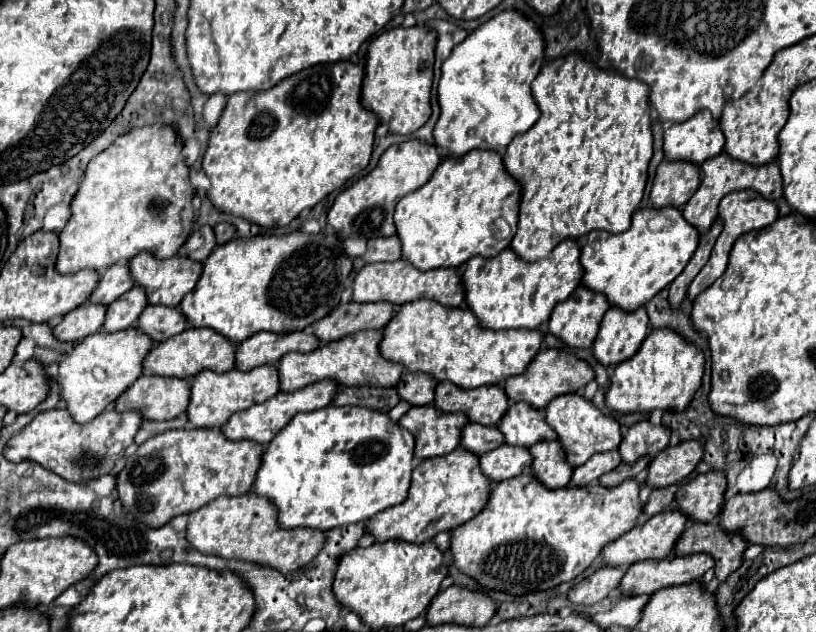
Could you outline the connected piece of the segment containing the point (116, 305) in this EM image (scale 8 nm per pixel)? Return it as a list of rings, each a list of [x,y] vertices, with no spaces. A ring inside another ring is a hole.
[[[132,287],[128,293],[120,295],[116,301],[112,301],[108,305],[100,331],[114,333],[114,331],[122,331],[122,329],[134,325],[144,307],[146,307],[144,291]]]

